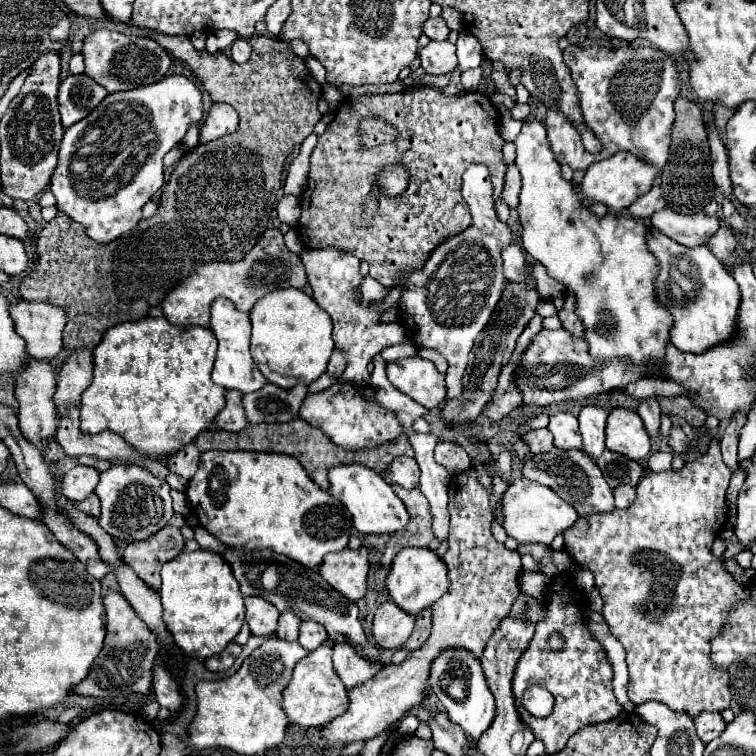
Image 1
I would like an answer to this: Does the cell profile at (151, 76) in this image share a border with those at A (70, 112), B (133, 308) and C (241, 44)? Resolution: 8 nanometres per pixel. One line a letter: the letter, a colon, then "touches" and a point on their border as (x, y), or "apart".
A: touches (96, 81)
B: touches (162, 47)
C: apart

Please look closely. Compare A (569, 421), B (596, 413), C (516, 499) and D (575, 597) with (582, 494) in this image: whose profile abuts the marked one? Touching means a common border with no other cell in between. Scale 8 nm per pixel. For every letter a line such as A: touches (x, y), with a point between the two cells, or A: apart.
A: touches (568, 449)
B: touches (588, 455)
C: touches (554, 492)
D: apart

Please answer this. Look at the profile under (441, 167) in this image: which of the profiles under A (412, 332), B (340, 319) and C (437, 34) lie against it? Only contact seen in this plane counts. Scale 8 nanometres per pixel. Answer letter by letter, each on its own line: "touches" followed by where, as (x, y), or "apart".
A: touches (468, 209)
B: touches (336, 248)
C: apart

